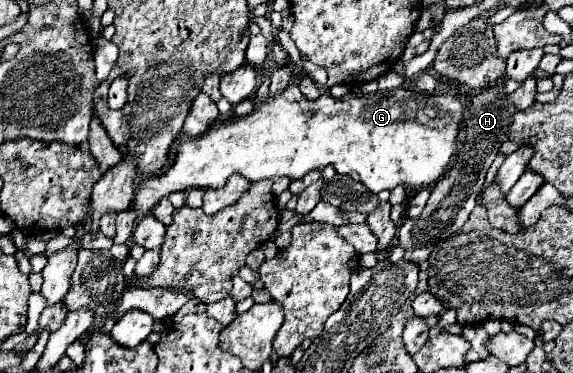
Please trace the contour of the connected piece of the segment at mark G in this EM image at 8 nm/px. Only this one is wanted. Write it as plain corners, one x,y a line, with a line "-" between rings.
288,85
280,95
276,97
268,97
264,103
256,105
256,109
246,115
246,117
230,117
230,119
224,119
224,121
214,121
202,135
198,137
192,137
192,139
182,139
176,147
176,157
174,157
174,163
160,175
154,175
154,177
146,177
138,191
136,191
136,197
134,197
134,203
132,203
132,211
138,211
138,213
148,213
156,207
156,203
160,203
160,199
168,197
170,193
174,191
186,191
186,189
192,189
192,187
200,187
200,189
218,189
218,187
224,187
224,183
228,181
230,175
234,173
240,173
242,177
250,179
250,181
262,181
262,179
280,179
280,177
288,177
288,179
302,179
306,173
314,171
314,169
324,169
328,165
334,165
334,169
342,175
352,175
356,173
360,177
360,181
372,191
372,193
380,193
382,189
388,189
392,191
394,187
398,185
404,185
404,187
432,187
450,167
450,159
452,159
452,153
454,153
454,147
456,147
456,137
458,137
458,129
460,129
460,121
462,121
462,113
464,107
460,105
460,101
452,95
424,95
424,93
418,93
418,91
410,91
410,89
404,89
404,87
398,87
398,89
392,89
392,91
378,91
374,95
368,95
368,97
360,97
360,95
344,95
342,99
334,99
332,95
320,95
318,99
314,101
308,101
304,99
304,95
300,93
298,85

